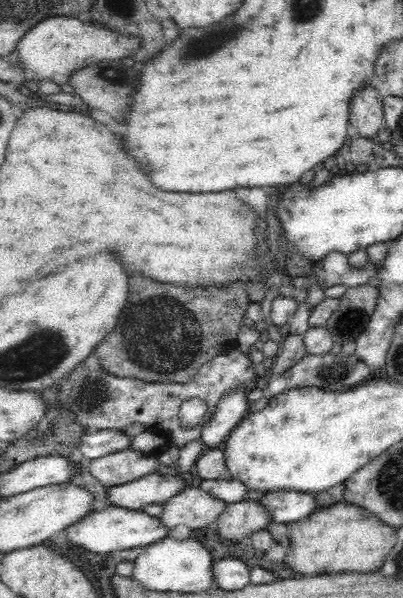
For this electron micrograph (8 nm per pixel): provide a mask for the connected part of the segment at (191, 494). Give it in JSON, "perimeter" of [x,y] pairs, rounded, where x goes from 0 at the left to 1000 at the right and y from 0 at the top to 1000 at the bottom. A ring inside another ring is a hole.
{"perimeter":[[[457,814],[442,826],[402,843],[397,871],[417,886],[444,876],[467,883],[506,883],[516,873],[536,871],[563,843],[491,814]]]}

